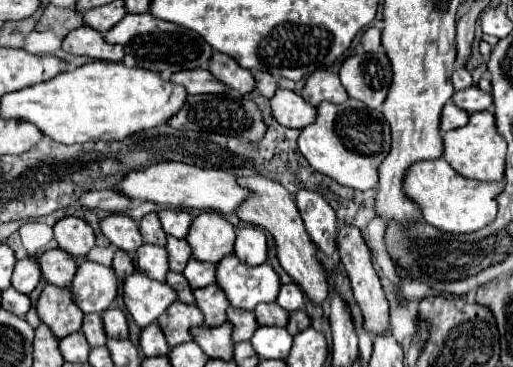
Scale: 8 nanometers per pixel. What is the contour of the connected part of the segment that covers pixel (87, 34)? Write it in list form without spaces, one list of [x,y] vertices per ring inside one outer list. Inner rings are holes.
[[[80,26],[72,30],[66,38],[62,48],[70,54],[84,54],[94,60],[110,60],[120,62],[124,58],[124,48],[118,44],[108,44],[100,32],[90,26]]]

